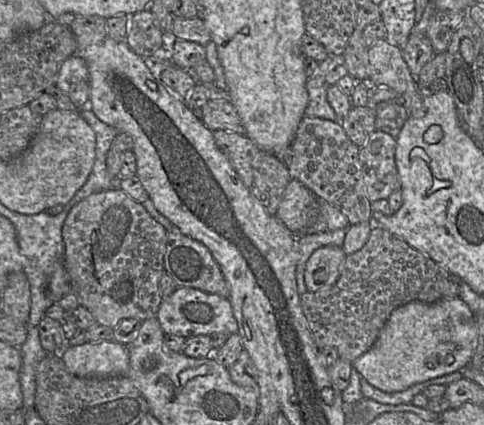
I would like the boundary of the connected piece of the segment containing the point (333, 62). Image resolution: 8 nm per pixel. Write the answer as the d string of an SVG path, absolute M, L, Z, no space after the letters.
M329 54L326 59L319 62L317 69L307 79L308 104L304 112L305 116L319 117L333 122L341 121L327 100L329 85L326 82L327 73L340 63L344 64L343 55Z

